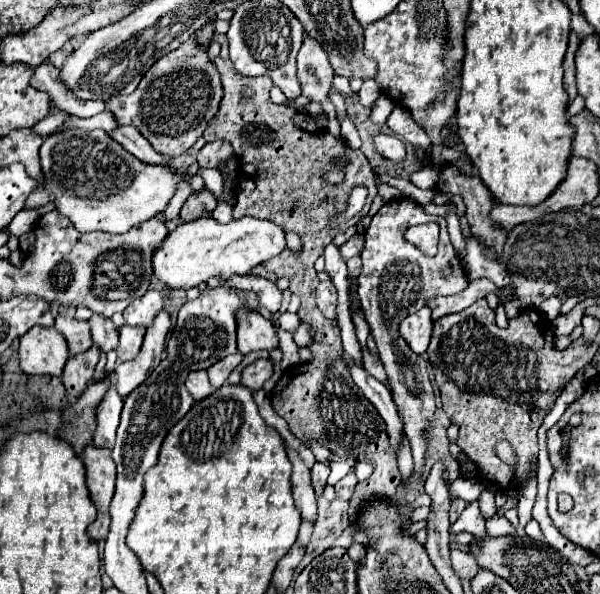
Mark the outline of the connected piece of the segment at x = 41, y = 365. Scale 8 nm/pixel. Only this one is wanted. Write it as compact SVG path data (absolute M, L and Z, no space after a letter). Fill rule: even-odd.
M33 326L21 336L19 364L25 374L61 376L67 358L67 342L55 328Z

